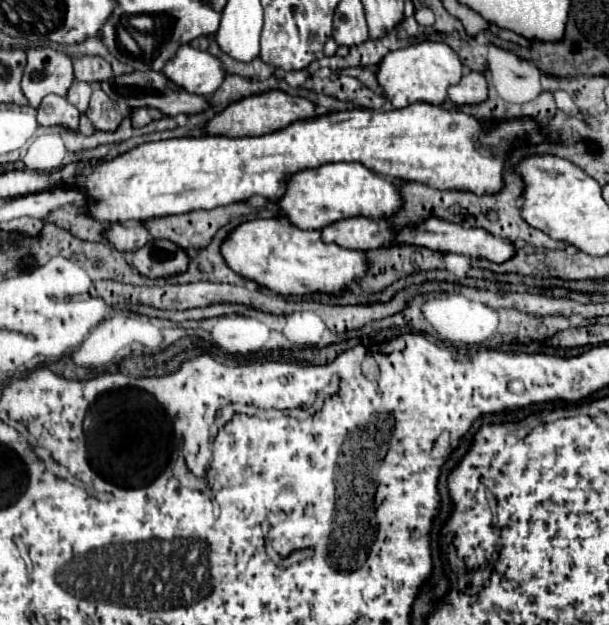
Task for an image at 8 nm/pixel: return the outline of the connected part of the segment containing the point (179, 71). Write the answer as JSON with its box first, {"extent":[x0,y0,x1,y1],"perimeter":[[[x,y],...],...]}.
{"extent":[163,44,225,96],"perimeter":[[[183,44],[175,56],[165,62],[163,74],[189,94],[199,96],[211,96],[225,78],[225,70],[215,56],[195,50],[189,44]]]}

